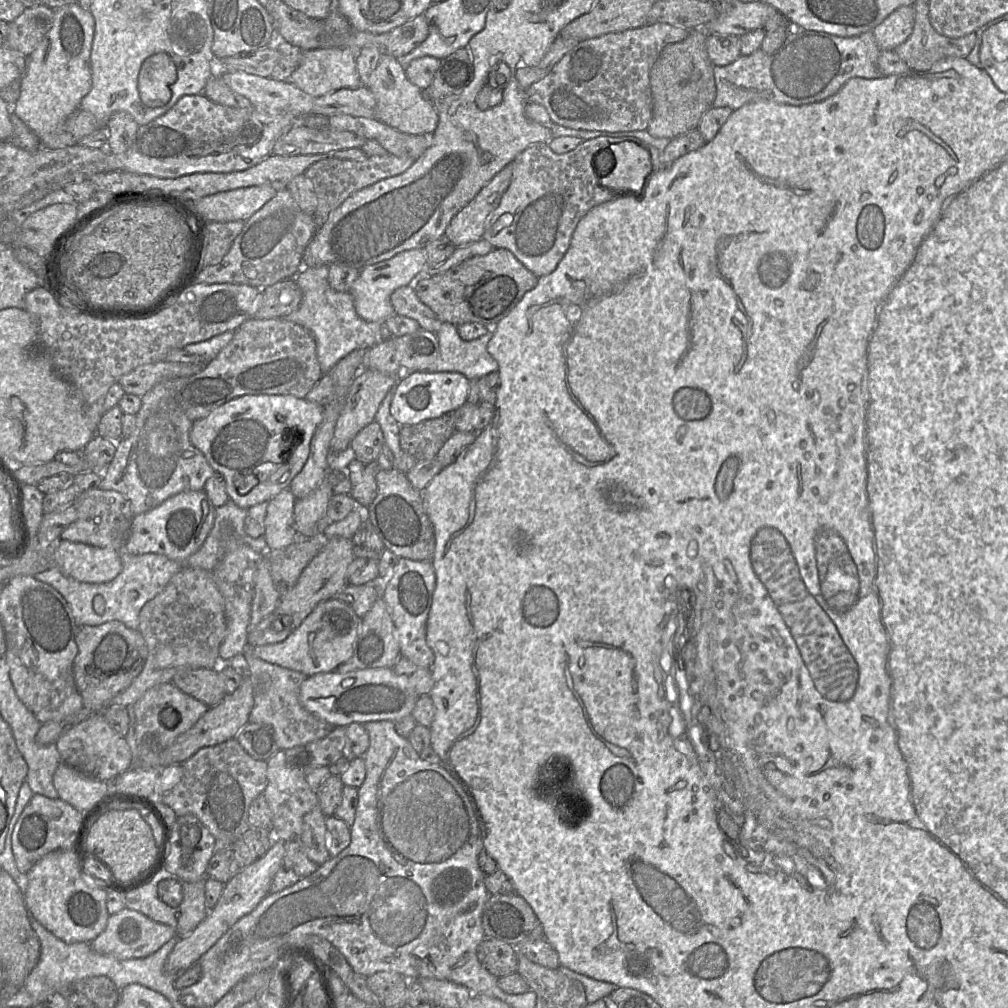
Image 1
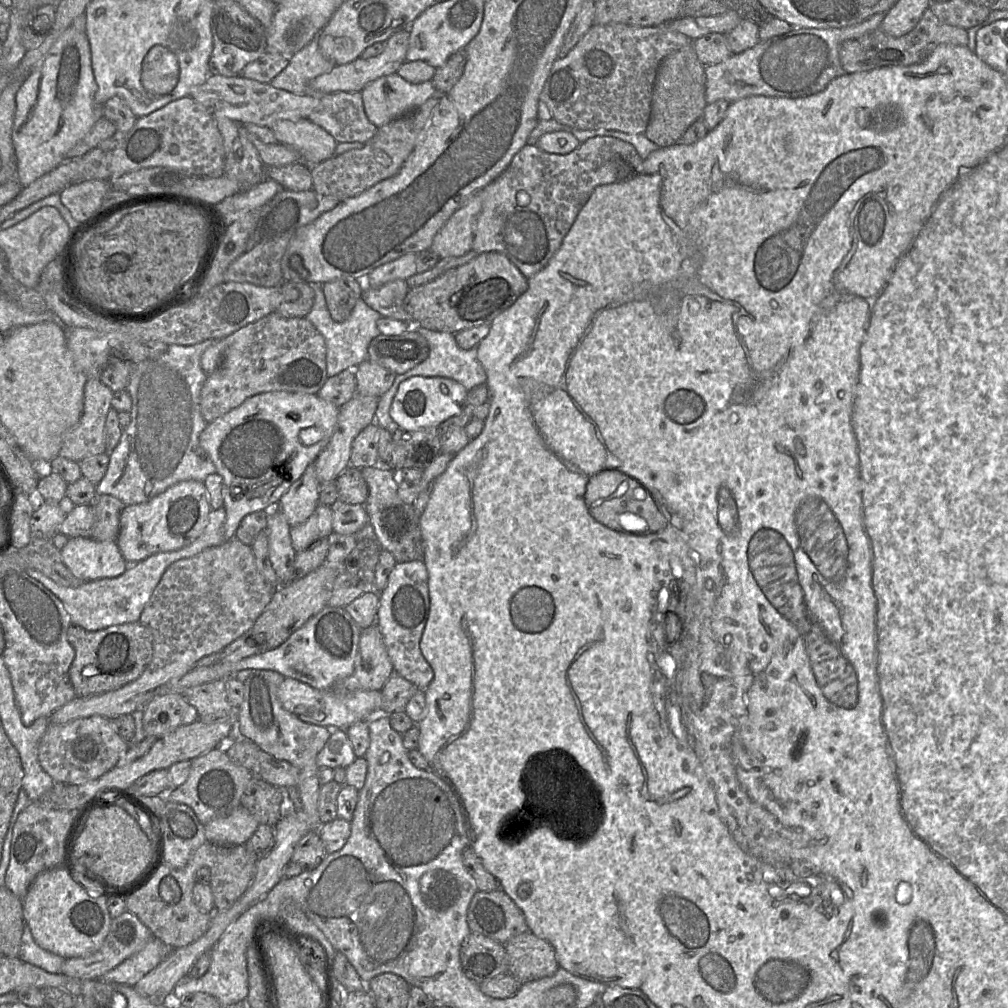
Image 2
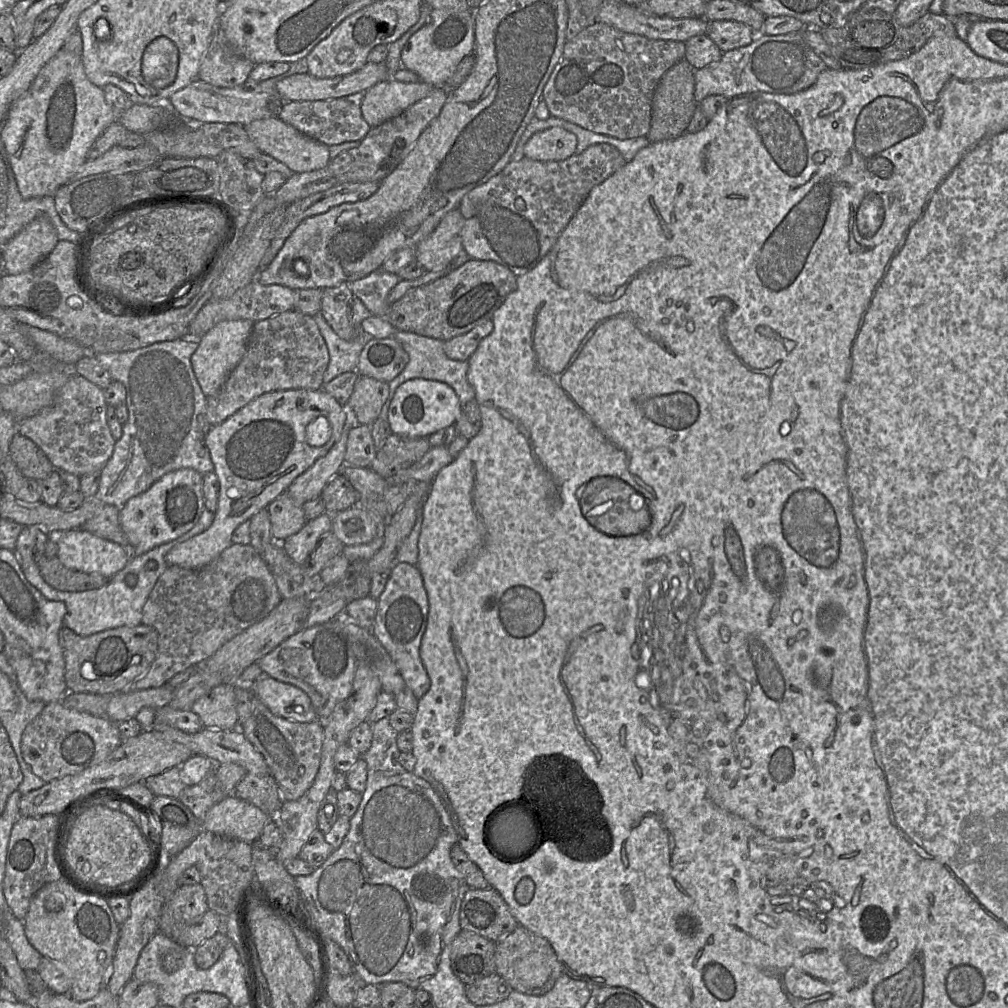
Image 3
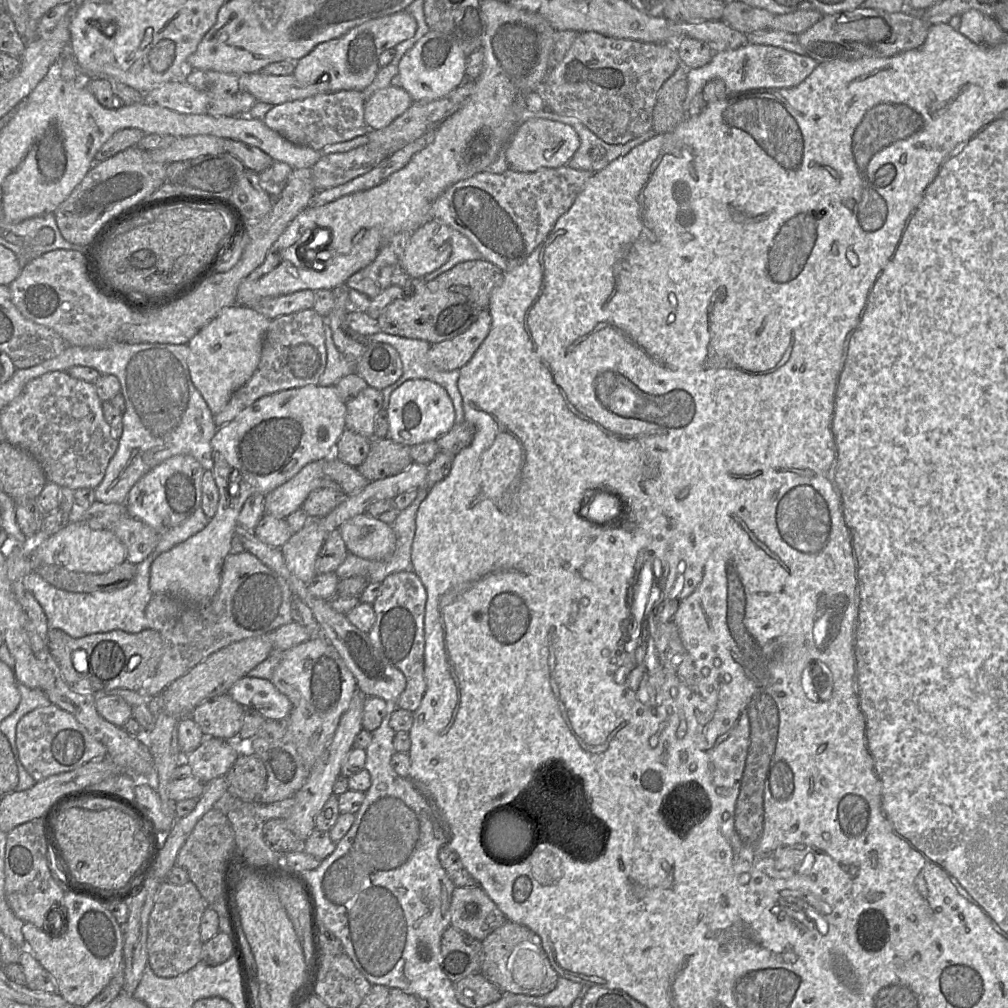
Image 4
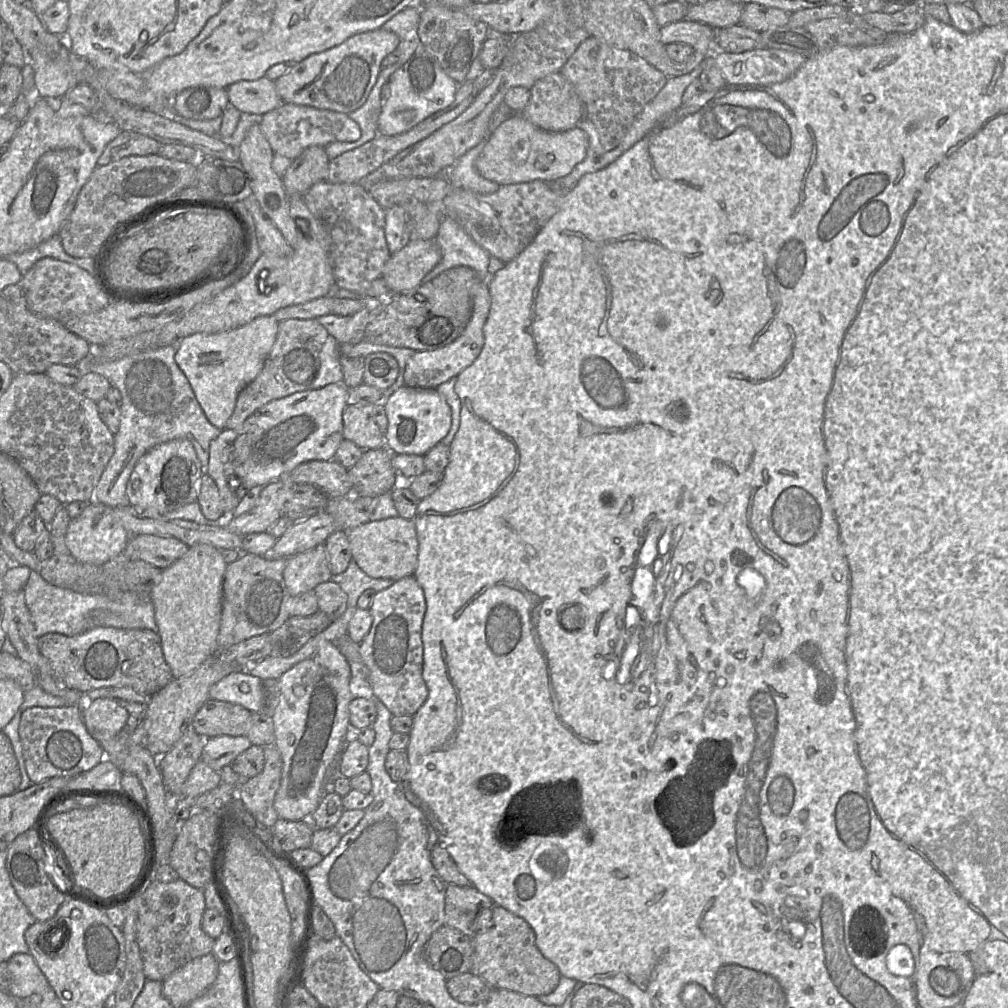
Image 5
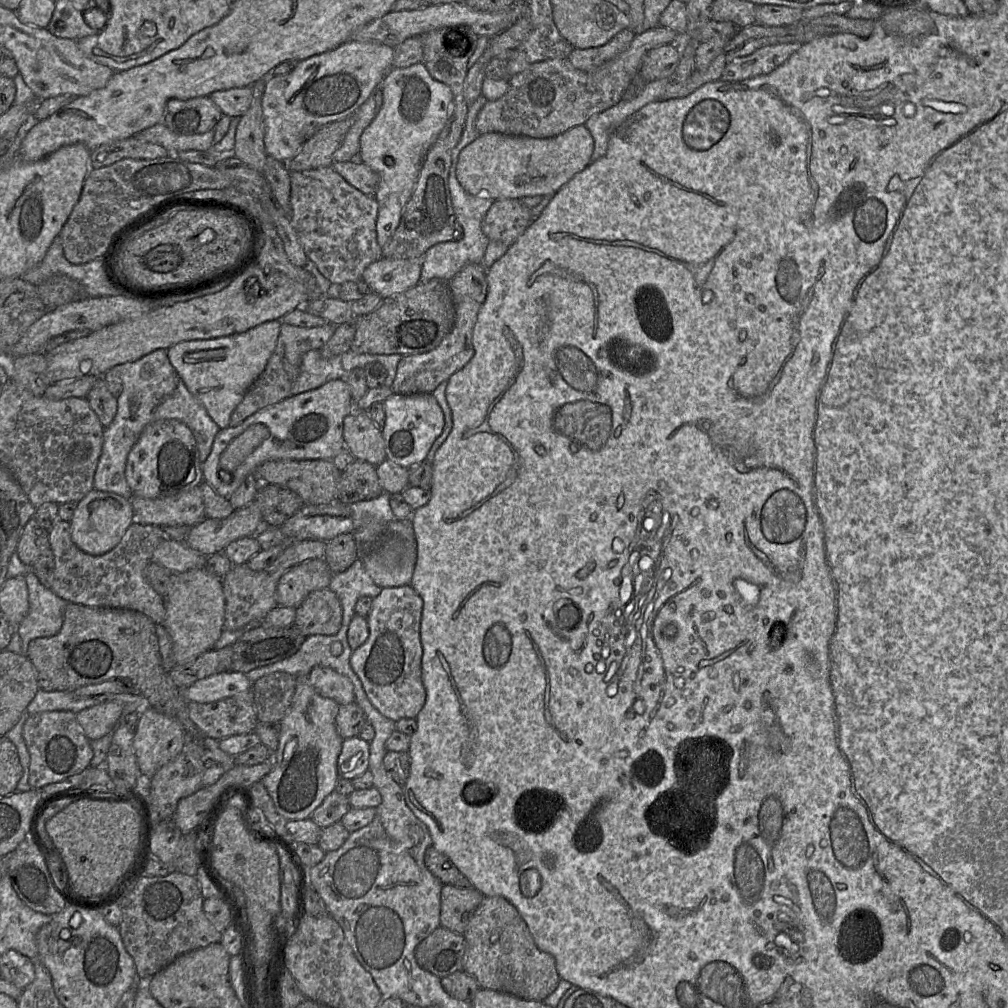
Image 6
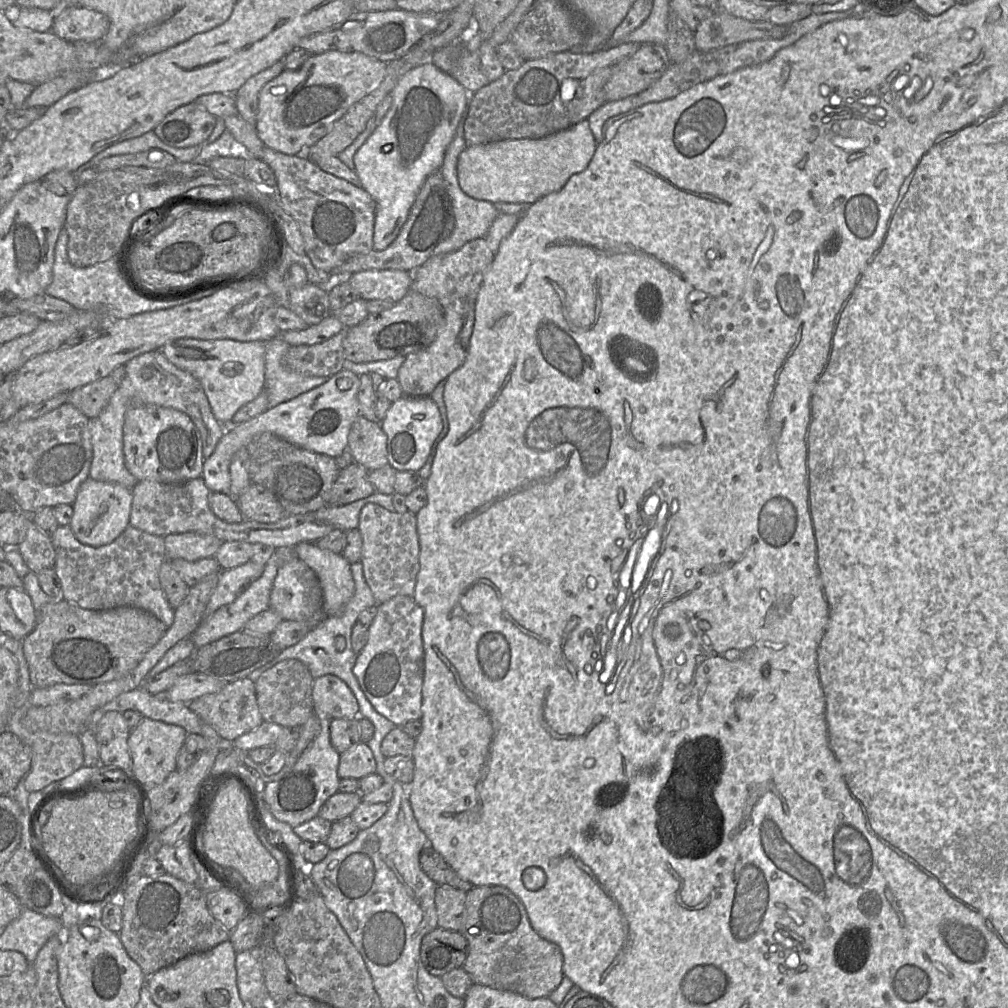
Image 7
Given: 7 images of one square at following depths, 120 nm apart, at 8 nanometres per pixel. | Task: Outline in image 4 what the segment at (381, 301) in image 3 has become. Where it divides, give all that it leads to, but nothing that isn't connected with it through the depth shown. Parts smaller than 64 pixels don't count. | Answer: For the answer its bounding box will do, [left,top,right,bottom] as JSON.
[345,244,399,300]

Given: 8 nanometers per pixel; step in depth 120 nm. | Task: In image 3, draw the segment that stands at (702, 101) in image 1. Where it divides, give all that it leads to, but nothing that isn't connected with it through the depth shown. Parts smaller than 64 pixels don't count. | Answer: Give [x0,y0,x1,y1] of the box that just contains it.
[650,59,700,143]

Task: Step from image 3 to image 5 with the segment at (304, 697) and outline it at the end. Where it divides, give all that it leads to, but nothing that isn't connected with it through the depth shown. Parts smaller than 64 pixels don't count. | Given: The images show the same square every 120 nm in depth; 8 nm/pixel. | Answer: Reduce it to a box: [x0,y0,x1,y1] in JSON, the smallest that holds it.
[210,670,265,713]

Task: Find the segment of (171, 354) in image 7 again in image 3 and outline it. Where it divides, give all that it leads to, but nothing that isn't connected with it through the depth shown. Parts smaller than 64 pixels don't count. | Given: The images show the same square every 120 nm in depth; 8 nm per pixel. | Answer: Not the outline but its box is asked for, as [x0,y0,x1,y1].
[191,319,254,397]

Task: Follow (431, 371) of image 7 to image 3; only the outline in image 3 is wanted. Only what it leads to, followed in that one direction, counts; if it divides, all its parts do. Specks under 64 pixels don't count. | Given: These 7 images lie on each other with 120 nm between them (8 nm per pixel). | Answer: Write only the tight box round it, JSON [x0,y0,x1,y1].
[444,320,493,361]

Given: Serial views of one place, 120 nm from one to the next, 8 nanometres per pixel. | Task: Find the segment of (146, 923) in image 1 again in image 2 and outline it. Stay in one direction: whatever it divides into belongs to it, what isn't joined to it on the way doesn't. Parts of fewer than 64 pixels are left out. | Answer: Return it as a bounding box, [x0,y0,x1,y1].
[60,910,153,980]

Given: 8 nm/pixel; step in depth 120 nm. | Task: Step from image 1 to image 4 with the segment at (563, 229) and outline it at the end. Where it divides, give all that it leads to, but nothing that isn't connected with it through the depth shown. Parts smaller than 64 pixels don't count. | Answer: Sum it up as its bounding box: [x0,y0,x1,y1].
[430,165,595,272]

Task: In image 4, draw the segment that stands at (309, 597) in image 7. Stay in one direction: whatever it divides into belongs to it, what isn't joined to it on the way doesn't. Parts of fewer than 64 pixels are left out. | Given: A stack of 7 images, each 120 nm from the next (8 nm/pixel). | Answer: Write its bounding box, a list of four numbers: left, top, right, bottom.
[280,519,328,584]

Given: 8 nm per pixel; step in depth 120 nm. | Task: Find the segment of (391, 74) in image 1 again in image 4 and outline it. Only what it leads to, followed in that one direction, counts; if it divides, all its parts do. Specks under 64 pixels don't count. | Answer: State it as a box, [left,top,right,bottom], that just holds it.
[364,86,413,130]

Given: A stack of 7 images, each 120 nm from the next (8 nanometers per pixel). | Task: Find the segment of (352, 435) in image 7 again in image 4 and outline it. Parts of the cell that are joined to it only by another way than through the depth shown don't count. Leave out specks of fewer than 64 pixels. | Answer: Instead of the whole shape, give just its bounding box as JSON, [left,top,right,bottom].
[346,387,383,439]

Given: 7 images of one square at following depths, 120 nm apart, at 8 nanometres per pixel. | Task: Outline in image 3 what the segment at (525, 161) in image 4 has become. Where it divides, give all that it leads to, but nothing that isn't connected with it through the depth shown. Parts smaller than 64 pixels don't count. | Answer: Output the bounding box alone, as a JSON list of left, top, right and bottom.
[524,127,577,161]

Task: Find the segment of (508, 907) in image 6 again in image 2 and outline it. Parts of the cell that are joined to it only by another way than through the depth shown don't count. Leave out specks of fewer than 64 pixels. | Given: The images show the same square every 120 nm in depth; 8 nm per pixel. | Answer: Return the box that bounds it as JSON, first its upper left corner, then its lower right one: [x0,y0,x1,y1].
[505,930,559,983]

